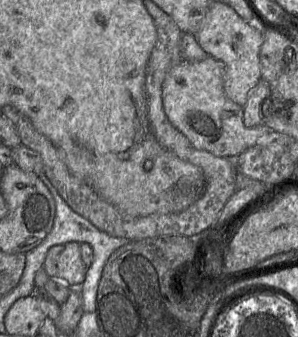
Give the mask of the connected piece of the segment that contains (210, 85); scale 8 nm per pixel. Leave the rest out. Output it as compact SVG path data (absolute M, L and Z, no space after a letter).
M212 56L201 61L183 60L167 73L162 84L162 100L170 122L200 150L228 158L239 156L248 148L257 145L260 137L273 132L266 124L248 127L244 124L244 107L228 98L224 91L224 64Z

